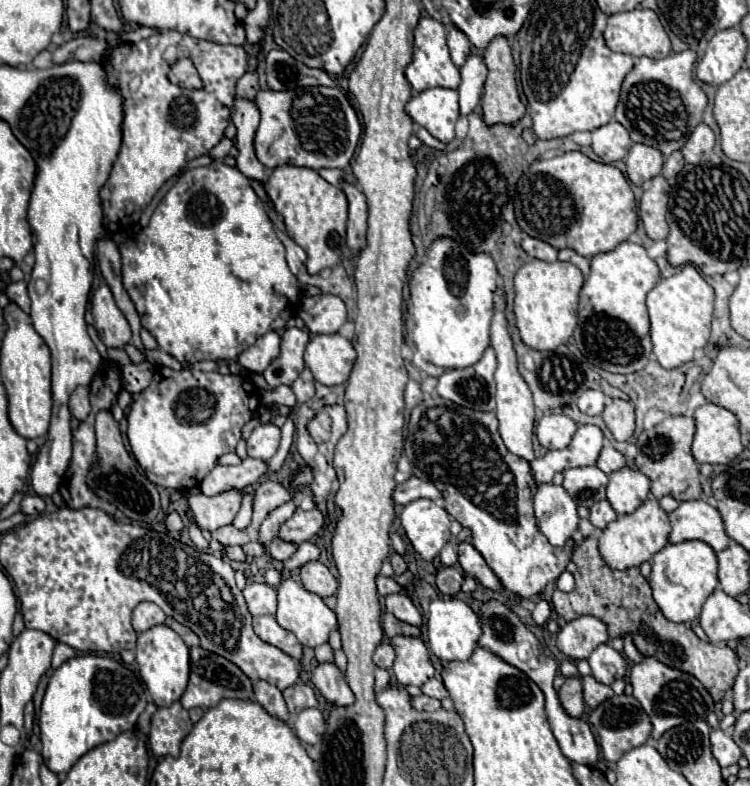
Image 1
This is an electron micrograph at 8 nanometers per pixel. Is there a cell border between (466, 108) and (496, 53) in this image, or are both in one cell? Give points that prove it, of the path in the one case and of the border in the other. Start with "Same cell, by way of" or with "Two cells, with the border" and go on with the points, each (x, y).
Two cells, with the border (480, 104), (488, 74), (487, 67), (483, 62), (483, 57), (481, 54)

